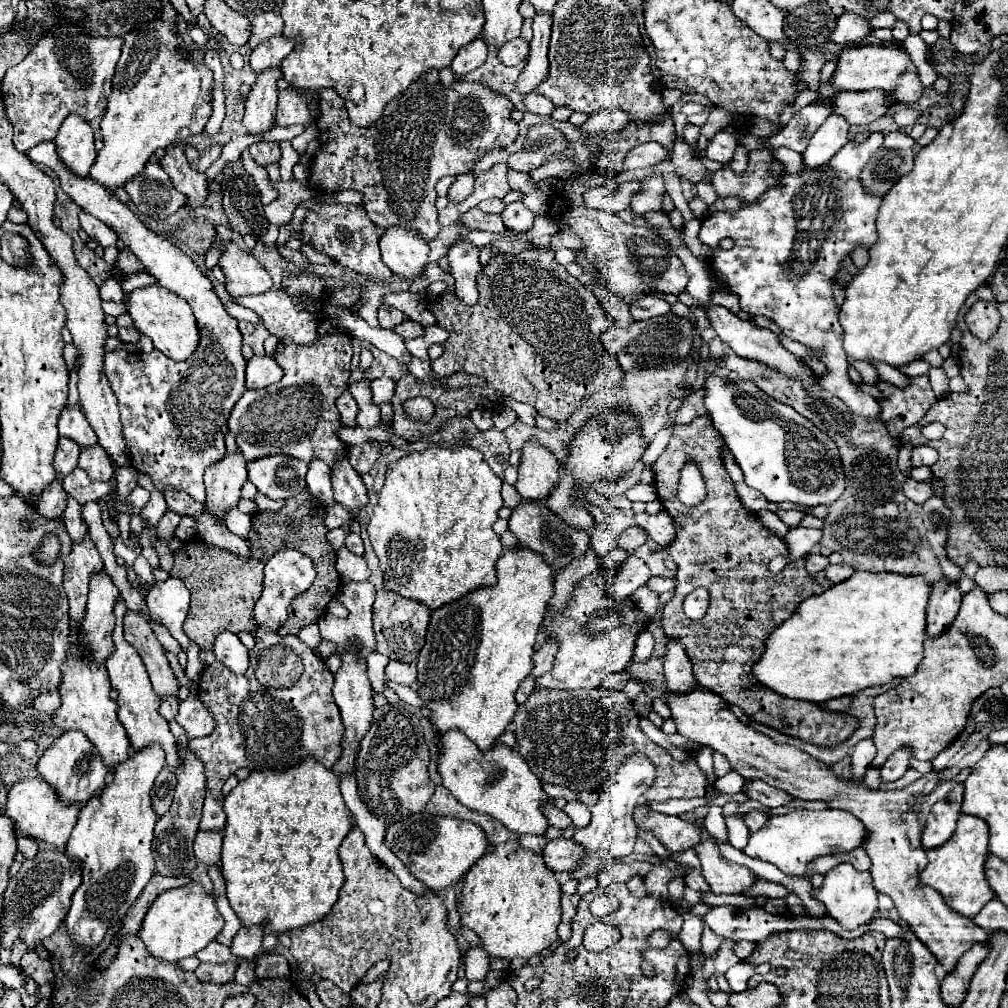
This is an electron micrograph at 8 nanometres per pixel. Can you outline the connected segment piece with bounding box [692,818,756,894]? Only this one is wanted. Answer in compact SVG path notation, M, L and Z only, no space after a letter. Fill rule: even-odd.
M704 818L692 820L700 828L700 842L694 846L698 860L702 864L702 876L708 882L710 890L716 894L742 894L756 882L756 876L746 866L728 862L722 858L718 844L710 838L704 828Z

